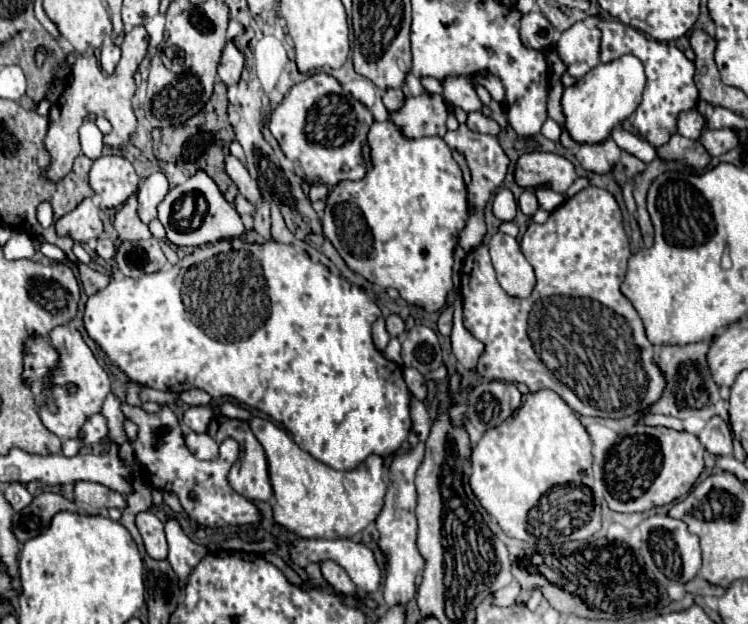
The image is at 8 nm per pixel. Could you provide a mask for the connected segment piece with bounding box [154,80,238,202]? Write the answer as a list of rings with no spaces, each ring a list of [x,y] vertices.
[[[218,80],[214,86],[212,98],[194,118],[190,118],[188,122],[180,124],[180,126],[162,128],[162,140],[160,140],[160,144],[156,144],[154,154],[158,160],[174,162],[186,176],[192,176],[198,170],[204,170],[208,176],[216,176],[216,184],[218,184],[220,192],[224,194],[224,198],[228,202],[234,202],[238,188],[234,184],[230,186],[230,178],[224,170],[224,156],[228,154],[228,146],[232,140],[234,140],[234,130],[232,130],[232,124],[228,122],[226,84]]]

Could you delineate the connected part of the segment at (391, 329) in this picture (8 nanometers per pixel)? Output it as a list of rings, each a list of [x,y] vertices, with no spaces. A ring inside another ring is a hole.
[[[390,314],[390,316],[386,318],[386,330],[388,330],[390,336],[400,336],[400,334],[404,332],[404,322],[402,322],[402,318],[396,316],[396,314]]]

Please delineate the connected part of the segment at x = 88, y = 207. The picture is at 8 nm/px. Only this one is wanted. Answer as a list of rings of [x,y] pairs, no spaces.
[[[90,198],[82,200],[72,212],[64,214],[56,222],[58,236],[70,236],[74,242],[90,242],[100,238],[104,232],[102,220],[100,220],[100,208],[94,206]]]

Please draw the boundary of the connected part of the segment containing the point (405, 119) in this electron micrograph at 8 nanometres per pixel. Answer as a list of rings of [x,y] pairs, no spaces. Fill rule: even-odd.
[[[420,94],[420,96],[412,96],[412,98],[406,98],[404,106],[400,110],[394,110],[390,112],[390,122],[394,126],[400,128],[402,136],[408,138],[408,140],[416,140],[416,138],[422,138],[422,136],[444,136],[448,132],[446,128],[446,118],[454,114],[454,118],[464,124],[466,118],[468,118],[468,112],[464,112],[462,108],[454,108],[454,112],[448,110],[448,104],[446,100],[440,96],[440,94]]]

